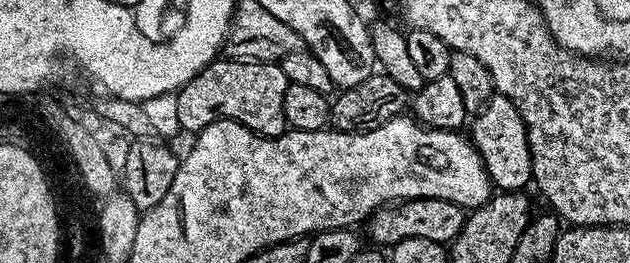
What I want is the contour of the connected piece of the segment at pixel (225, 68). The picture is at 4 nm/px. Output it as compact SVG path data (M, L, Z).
M216 59L176 92L178 118L184 134L197 135L214 121L236 121L262 137L288 132L285 119L285 71L273 61Z

